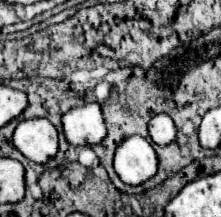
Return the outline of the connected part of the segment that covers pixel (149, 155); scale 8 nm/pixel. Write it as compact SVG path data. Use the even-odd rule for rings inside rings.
M130 136L118 146L114 168L124 184L138 186L158 172L158 156L148 140L142 136Z

